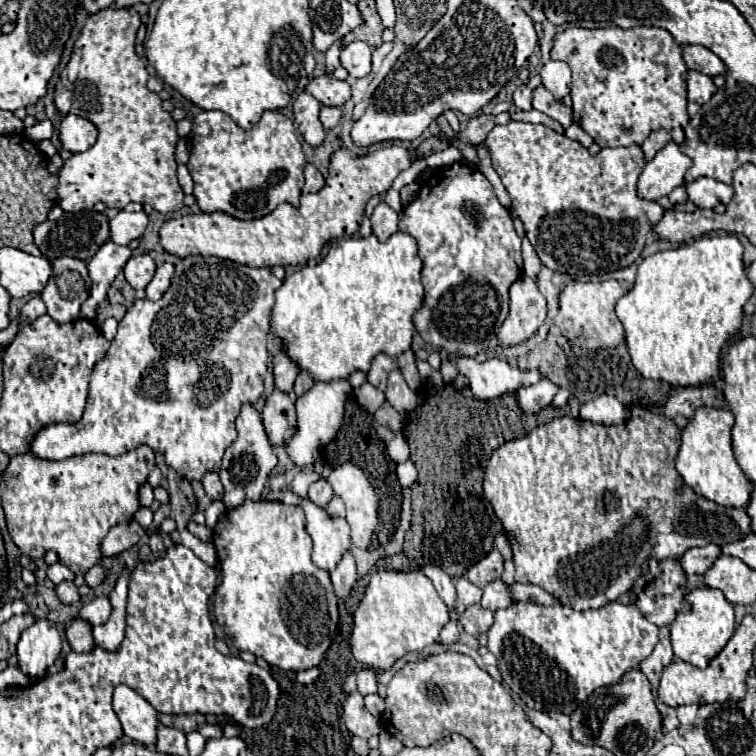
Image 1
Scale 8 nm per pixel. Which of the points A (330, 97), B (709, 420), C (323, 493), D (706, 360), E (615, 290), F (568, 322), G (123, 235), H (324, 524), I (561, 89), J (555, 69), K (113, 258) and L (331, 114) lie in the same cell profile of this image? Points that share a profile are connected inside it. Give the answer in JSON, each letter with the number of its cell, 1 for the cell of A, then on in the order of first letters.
{"A":1,"B":2,"C":3,"D":4,"E":5,"F":5,"G":6,"H":7,"I":8,"J":8,"K":9,"L":10}

